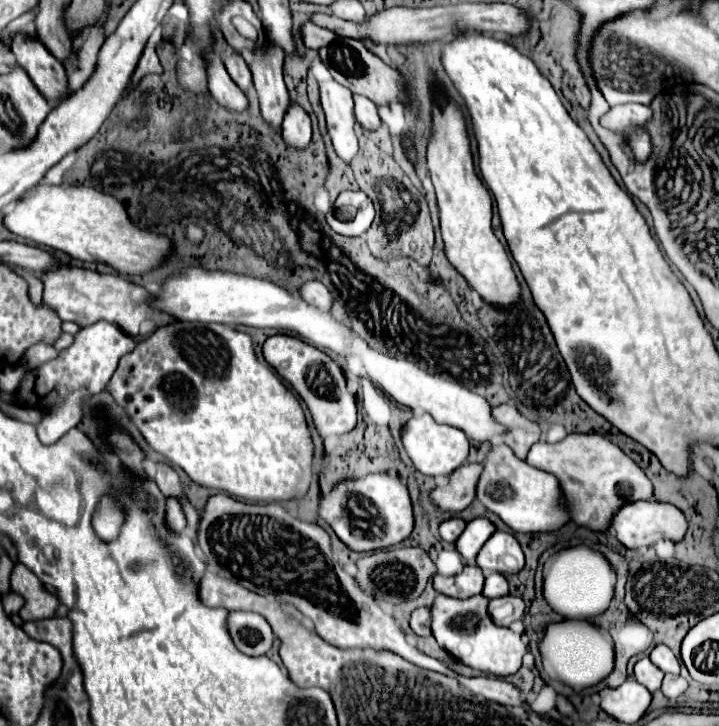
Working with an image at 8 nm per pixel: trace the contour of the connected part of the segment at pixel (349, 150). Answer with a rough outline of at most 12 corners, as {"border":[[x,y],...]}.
{"border":[[334,79],[320,83],[320,101],[336,155],[358,153],[352,93]]}

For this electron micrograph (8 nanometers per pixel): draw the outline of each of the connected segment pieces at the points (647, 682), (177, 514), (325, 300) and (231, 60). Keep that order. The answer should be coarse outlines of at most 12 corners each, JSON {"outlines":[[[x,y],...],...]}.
{"outlines":[[[648,657],[634,665],[638,683],[660,689],[664,673]],[[168,499],[168,525],[174,531],[186,527],[182,507]],[[320,281],[302,283],[304,301],[330,311],[330,291]],[[242,55],[224,61],[232,81],[242,91],[252,87],[252,73]]]}

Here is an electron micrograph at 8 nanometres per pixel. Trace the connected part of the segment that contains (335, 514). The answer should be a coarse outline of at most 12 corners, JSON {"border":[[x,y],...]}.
{"border":[[388,473],[342,479],[320,517],[352,551],[404,541],[406,485]]}

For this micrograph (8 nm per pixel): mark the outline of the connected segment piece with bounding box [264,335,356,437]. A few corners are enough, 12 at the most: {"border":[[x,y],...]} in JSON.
{"border":[[290,335],[264,359],[304,399],[320,437],[356,427],[356,399],[324,351]]}

